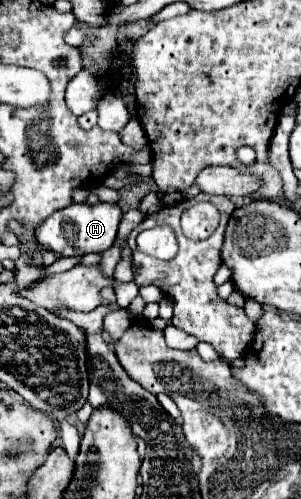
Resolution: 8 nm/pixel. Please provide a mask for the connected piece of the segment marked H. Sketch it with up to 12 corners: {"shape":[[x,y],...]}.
{"shape":[[72,203],[36,239],[58,257],[102,253],[116,241],[118,205]]}

